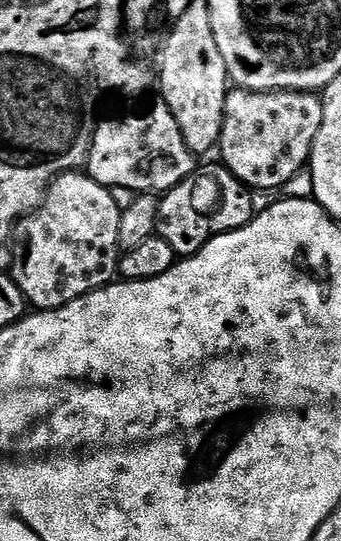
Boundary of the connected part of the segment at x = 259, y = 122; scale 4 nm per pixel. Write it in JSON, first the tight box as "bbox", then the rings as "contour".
{"bbox":[219,87,323,192],"contour":[[[234,87],[227,94],[225,99],[225,117],[223,118],[223,130],[221,131],[221,142],[219,145],[220,163],[229,169],[231,174],[235,174],[235,178],[239,178],[245,183],[245,187],[250,190],[258,190],[269,192],[272,190],[280,190],[283,182],[291,182],[291,178],[295,178],[295,174],[299,174],[309,163],[309,155],[313,149],[315,142],[315,134],[319,134],[319,126],[323,122],[323,106],[321,105],[322,97],[311,92],[248,92],[245,88]]]}

